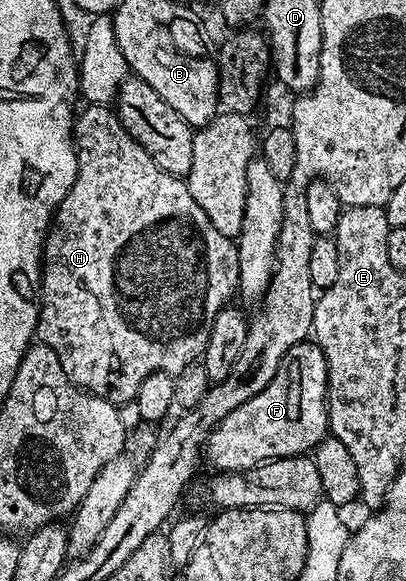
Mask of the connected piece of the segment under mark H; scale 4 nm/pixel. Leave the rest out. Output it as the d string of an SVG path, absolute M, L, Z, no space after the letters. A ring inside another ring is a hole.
M111 105L84 106L85 110L75 115L74 141L76 144L76 179L60 201L56 213L52 215L52 225L46 231L44 249L42 251L42 273L40 275L40 292L38 301L40 315L36 325L35 337L43 345L48 346L54 356L62 364L62 372L70 376L70 380L81 390L96 394L113 404L131 403L135 399L138 388L154 372L161 370L170 375L181 374L188 366L197 365L204 357L207 341L210 338L215 317L221 309L233 300L240 285L240 269L238 268L238 252L233 239L222 236L214 224L210 224L210 216L198 208L198 200L190 196L187 181L183 177L166 172L150 160L148 153L130 136L130 132L120 123L115 109Z

